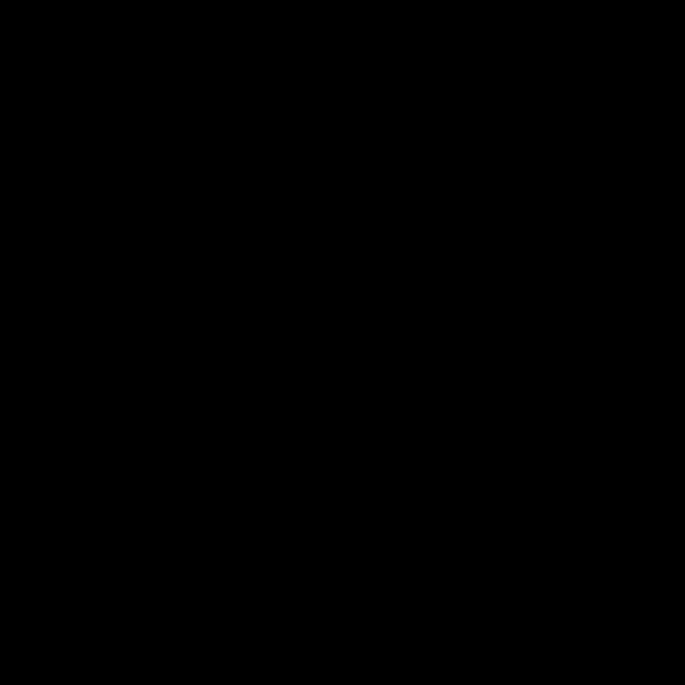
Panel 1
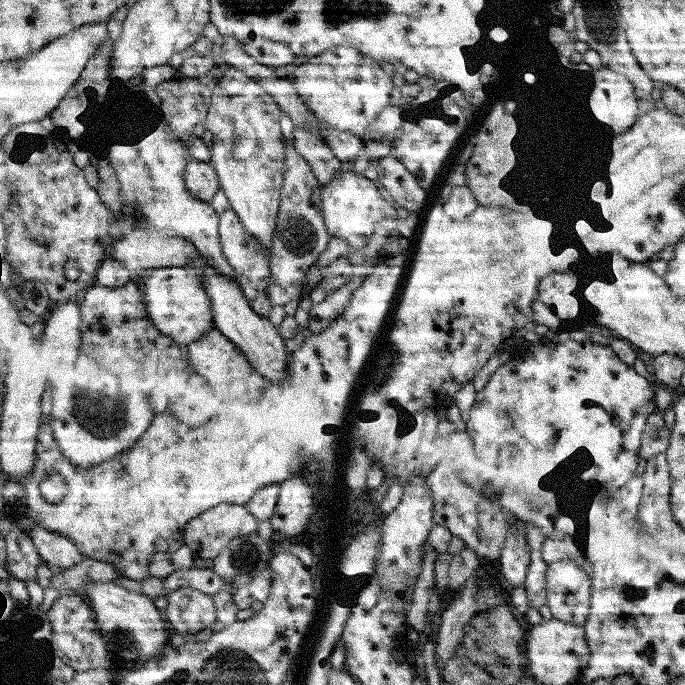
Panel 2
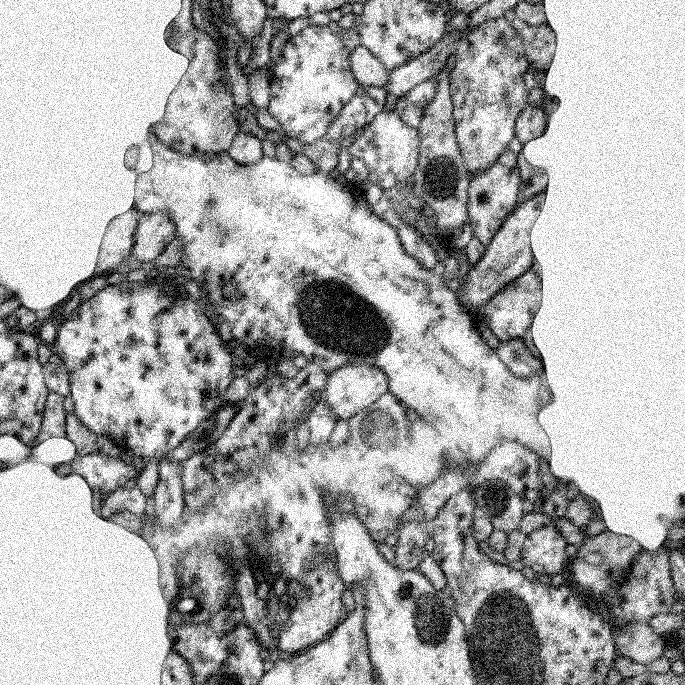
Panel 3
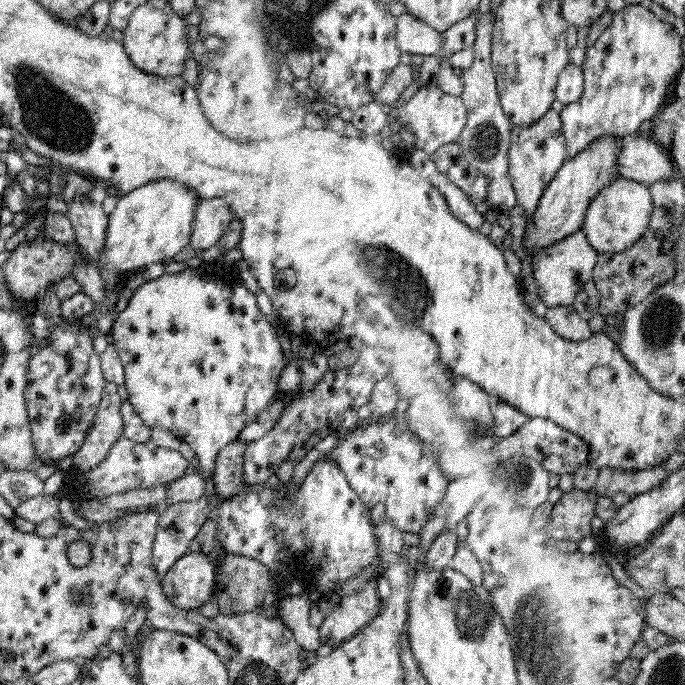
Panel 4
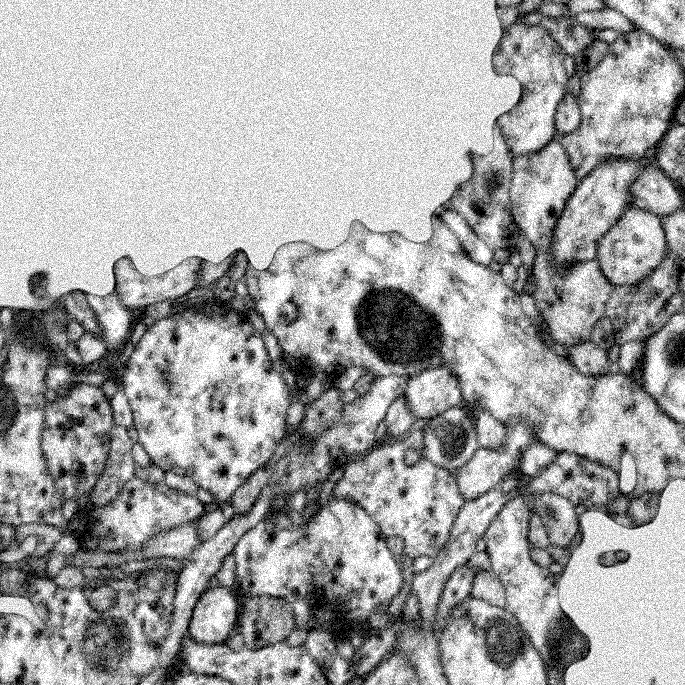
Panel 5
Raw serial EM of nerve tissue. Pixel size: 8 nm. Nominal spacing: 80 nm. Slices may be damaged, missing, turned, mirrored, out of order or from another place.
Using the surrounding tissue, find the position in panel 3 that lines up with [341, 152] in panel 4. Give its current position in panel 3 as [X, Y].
[301, 183]

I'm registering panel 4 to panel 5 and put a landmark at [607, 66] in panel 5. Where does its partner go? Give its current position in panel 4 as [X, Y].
[613, 35]

